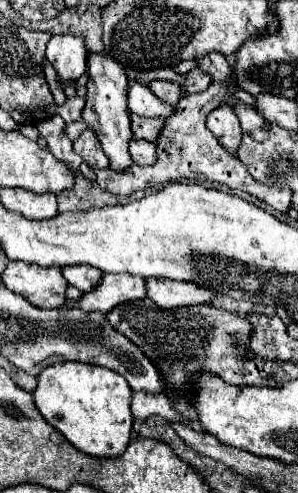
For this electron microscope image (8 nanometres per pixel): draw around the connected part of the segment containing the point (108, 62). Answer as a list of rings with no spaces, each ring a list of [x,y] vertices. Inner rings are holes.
[[[90,54],[88,74],[90,74],[88,84],[86,84],[88,94],[86,94],[86,106],[84,106],[82,118],[88,122],[88,126],[96,132],[98,140],[102,142],[102,148],[106,156],[110,158],[110,168],[118,172],[128,170],[134,162],[128,152],[128,140],[132,138],[132,130],[130,130],[130,112],[126,106],[126,94],[128,94],[126,70],[108,56]]]

